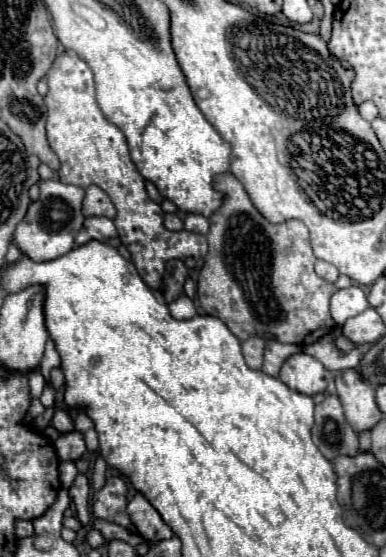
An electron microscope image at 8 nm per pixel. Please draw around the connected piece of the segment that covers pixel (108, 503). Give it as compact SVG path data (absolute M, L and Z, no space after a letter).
M119 476L107 478L105 486L99 492L95 492L95 496L93 496L93 514L97 518L117 522L117 524L129 528L131 532L135 532L135 528L125 512L125 506L127 506L127 486L125 486L123 478L119 478Z

